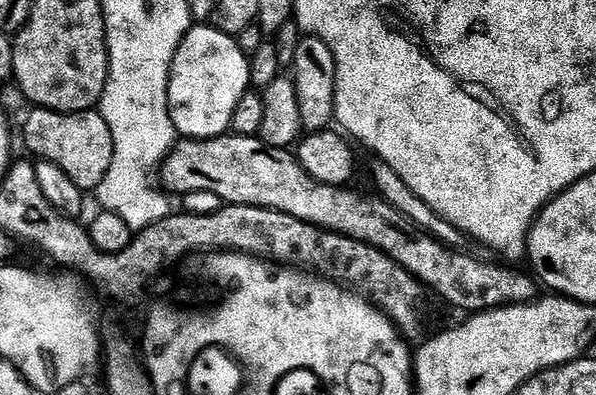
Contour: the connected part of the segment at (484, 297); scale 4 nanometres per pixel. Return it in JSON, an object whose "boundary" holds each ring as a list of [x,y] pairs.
{"boundary":[[[227,134],[207,140],[179,139],[162,160],[161,170],[162,184],[167,193],[209,190],[227,204],[276,210],[317,228],[327,228],[329,232],[339,232],[342,236],[364,242],[395,260],[400,267],[412,273],[419,284],[429,291],[431,288],[444,303],[466,312],[462,314],[507,308],[509,304],[533,304],[539,299],[539,281],[529,271],[517,272],[514,269],[517,267],[502,262],[489,264],[466,252],[458,252],[462,250],[457,247],[442,244],[435,236],[429,236],[423,228],[404,218],[400,210],[377,194],[357,192],[354,186],[328,186],[324,182],[316,182],[316,178],[300,166],[293,151],[266,145],[257,135]]]}

